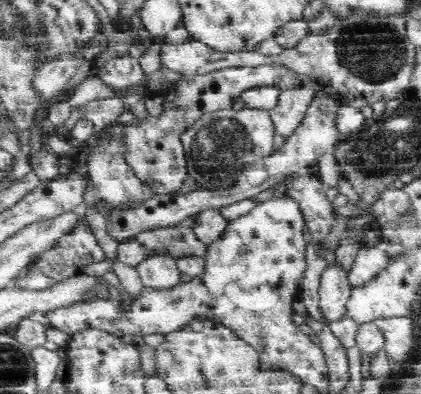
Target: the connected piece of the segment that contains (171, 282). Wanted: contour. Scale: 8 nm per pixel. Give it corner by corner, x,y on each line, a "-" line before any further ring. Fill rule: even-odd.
167,254
150,257
135,268
144,288
172,290
180,284
180,270
177,268
177,260

